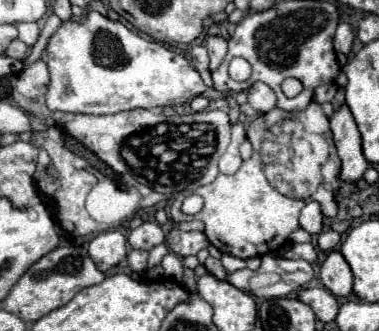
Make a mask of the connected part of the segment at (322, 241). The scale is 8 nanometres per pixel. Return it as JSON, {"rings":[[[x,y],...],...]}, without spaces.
{"rings":[[[333,230],[321,232],[321,234],[319,234],[319,240],[317,240],[319,248],[321,248],[321,250],[325,250],[325,252],[333,250],[333,248],[335,248],[339,242],[341,242],[341,236],[339,236],[337,232],[333,232]]]}

